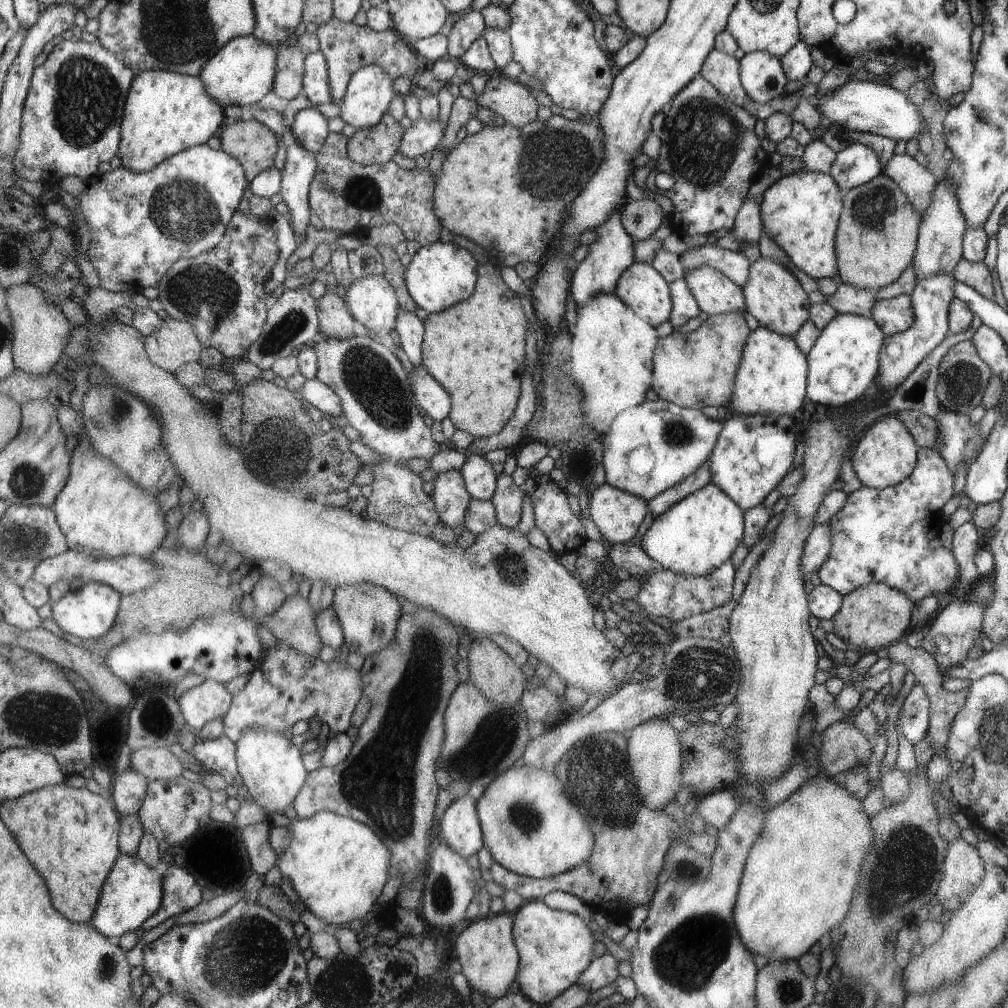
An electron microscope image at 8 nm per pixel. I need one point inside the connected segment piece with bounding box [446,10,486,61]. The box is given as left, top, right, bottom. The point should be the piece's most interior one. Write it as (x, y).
(467, 28)

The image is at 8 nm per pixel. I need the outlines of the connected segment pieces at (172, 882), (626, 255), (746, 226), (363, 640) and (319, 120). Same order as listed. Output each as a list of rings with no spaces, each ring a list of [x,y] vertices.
[[[177,865],[166,868],[162,881],[162,902],[159,910],[143,924],[142,930],[155,930],[160,924],[168,924],[183,911],[190,910],[201,900],[200,886],[186,870]]]
[[[622,206],[617,208],[613,215],[606,220],[606,223],[603,223],[596,229],[593,229],[593,235],[596,236],[595,240],[589,245],[589,251],[585,258],[583,258],[578,266],[574,269],[572,274],[572,291],[571,291],[571,300],[576,304],[577,307],[580,307],[583,303],[586,303],[587,299],[590,299],[593,295],[597,293],[613,293],[614,288],[616,287],[617,280],[621,276],[622,272],[630,266],[631,263],[635,262],[634,260],[634,248],[635,242],[627,233],[626,229],[622,227],[621,223],[621,210]]]
[[[747,197],[746,202],[741,206],[741,210],[737,215],[735,215],[735,224],[731,229],[731,234],[733,234],[736,242],[738,243],[737,252],[740,252],[739,243],[755,244],[759,240],[762,232],[763,230],[760,221],[760,198],[758,200],[754,200]]]
[[[371,583],[335,587],[331,606],[342,627],[342,635],[345,637],[344,645],[349,653],[366,657],[385,648],[394,639],[401,612],[399,612],[399,602],[394,593],[390,593],[386,588]]]
[[[313,107],[301,109],[294,117],[290,132],[295,142],[306,151],[317,154],[329,133],[328,120]]]

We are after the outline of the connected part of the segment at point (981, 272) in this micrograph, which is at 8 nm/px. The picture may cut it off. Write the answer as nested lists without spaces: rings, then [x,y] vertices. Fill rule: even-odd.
[[[961,258],[952,270],[955,281],[962,282],[982,295],[983,298],[993,301],[993,282],[989,270],[982,262],[972,263]]]

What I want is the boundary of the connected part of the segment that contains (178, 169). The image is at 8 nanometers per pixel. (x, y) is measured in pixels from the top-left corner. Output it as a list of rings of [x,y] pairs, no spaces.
[[[200,144],[176,152],[175,155],[162,160],[161,163],[150,171],[134,171],[121,164],[120,167],[113,169],[111,172],[94,176],[93,179],[87,179],[87,186],[83,194],[79,196],[82,214],[87,220],[92,234],[92,240],[85,255],[91,260],[99,274],[100,286],[113,292],[141,293],[143,288],[158,287],[162,276],[166,274],[177,259],[190,259],[202,252],[211,250],[222,239],[223,233],[226,230],[226,224],[233,216],[237,209],[237,202],[241,200],[241,196],[244,196],[248,186],[248,180],[245,180],[246,176],[243,176],[243,169],[235,157],[223,152],[221,149],[213,150],[207,144]]]

